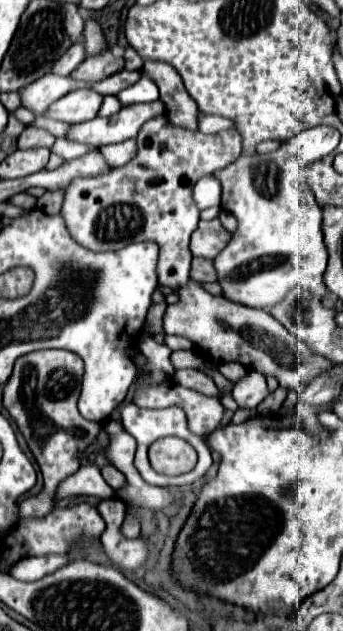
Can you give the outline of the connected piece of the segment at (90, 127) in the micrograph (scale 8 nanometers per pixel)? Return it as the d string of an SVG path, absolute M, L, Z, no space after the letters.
M162 101L128 105L112 117L94 117L90 121L72 125L72 133L68 133L68 139L88 143L94 147L120 143L126 139L134 139L146 121L156 119L160 115L164 115Z

